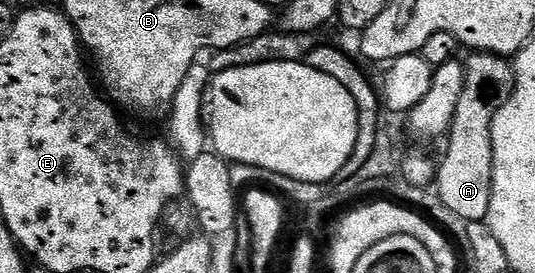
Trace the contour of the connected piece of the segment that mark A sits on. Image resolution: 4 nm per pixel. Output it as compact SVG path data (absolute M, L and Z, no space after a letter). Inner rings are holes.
M473 52L468 55L469 59L464 59L463 65L465 67L465 83L463 84L463 96L459 96L459 104L455 104L455 116L449 125L449 132L447 141L444 143L445 155L442 156L441 162L439 158L439 165L437 166L437 177L435 179L436 197L448 209L455 214L456 217L461 217L465 222L485 222L489 217L489 209L491 208L491 192L493 191L493 149L491 148L491 128L495 116L499 112L499 108L503 108L503 104L507 104L507 100L513 94L513 68L508 57L499 54L487 54L484 52Z

